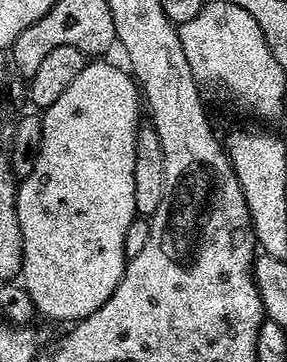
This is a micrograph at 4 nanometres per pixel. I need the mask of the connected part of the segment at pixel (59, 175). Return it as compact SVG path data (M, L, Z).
M101 61L86 62L83 73L55 97L50 107L44 108L41 115L43 125L43 137L39 145L39 153L35 161L35 169L27 178L20 180L17 189L17 208L19 209L19 230L23 233L23 265L19 276L20 282L31 293L31 301L37 307L37 315L46 315L49 319L58 319L64 325L72 325L86 319L95 309L99 309L115 293L119 281L125 272L126 258L123 249L123 237L127 237L127 225L137 215L135 209L135 141L137 129L142 126L141 111L143 115L143 95L139 90L139 84L132 74L124 66L116 67L113 63L97 63Z

